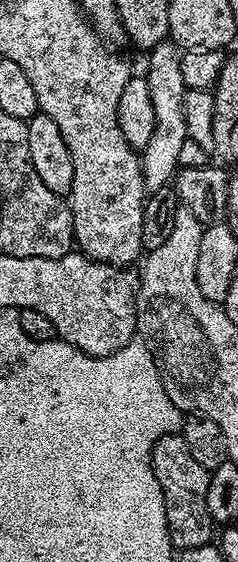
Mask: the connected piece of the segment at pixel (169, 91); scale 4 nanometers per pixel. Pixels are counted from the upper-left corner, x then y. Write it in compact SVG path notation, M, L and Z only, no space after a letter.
M168 40L154 46L146 55L147 71L145 77L149 84L149 100L153 100L155 127L149 140L141 148L143 163L143 185L148 191L164 189L172 181L173 175L180 169L184 157L183 145L189 139L185 128L183 98L187 94L187 85L181 76L181 51L174 42Z

